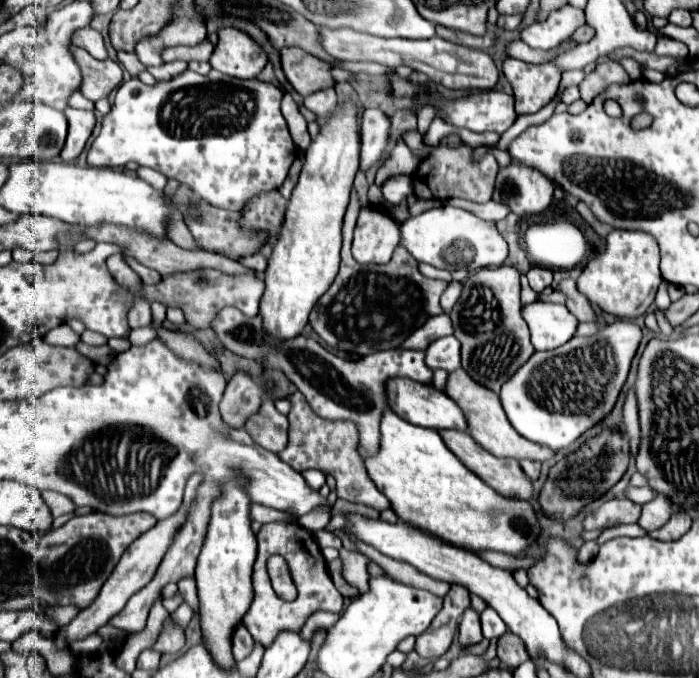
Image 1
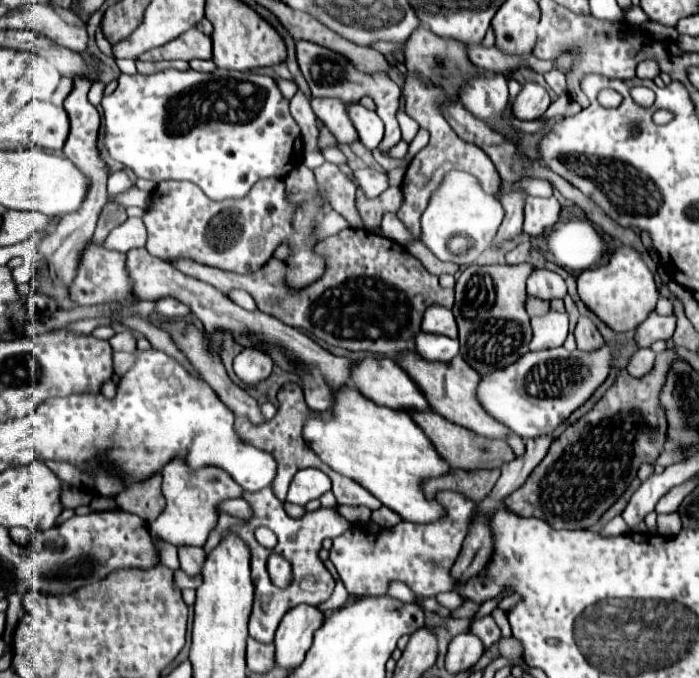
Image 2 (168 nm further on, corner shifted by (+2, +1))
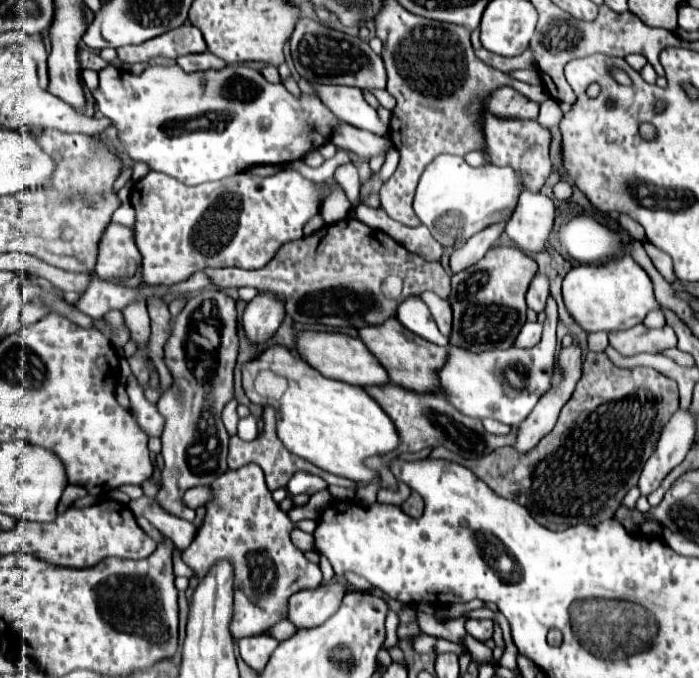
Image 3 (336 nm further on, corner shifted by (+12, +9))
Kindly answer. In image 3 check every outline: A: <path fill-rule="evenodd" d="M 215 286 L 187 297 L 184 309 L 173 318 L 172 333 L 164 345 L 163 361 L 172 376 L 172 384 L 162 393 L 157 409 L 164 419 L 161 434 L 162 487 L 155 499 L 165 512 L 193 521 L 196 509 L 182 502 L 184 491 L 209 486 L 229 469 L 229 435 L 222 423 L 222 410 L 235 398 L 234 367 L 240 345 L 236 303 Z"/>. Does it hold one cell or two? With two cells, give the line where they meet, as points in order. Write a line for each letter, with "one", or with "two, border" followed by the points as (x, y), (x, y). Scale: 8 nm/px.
A: one

